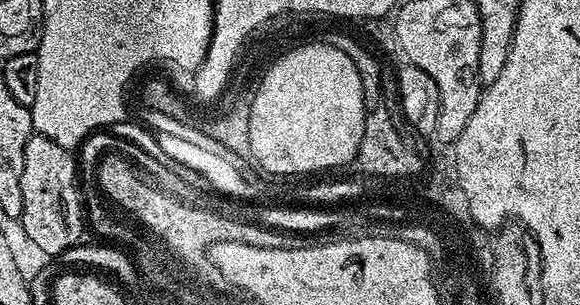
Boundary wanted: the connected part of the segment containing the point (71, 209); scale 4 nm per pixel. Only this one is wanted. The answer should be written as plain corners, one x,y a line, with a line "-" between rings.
35,133
25,145
25,169
21,169
21,226
27,239
39,251
59,257
83,238
85,218
77,184
77,159
65,147

